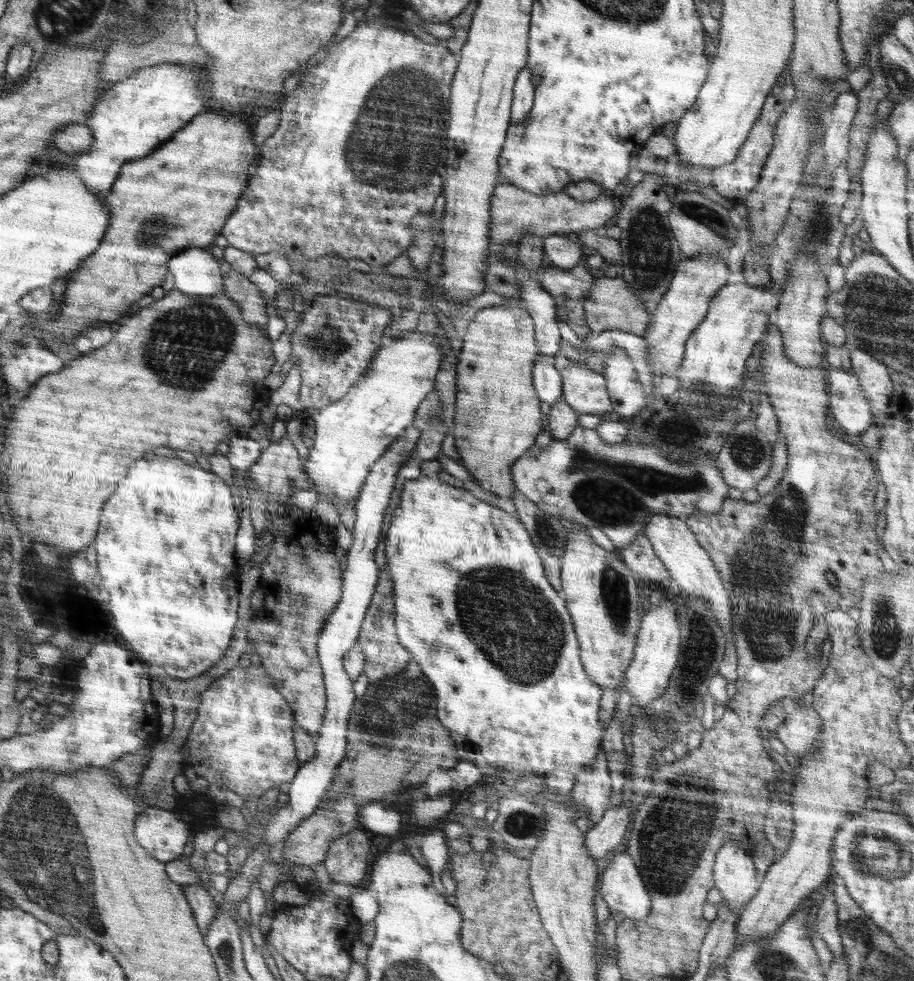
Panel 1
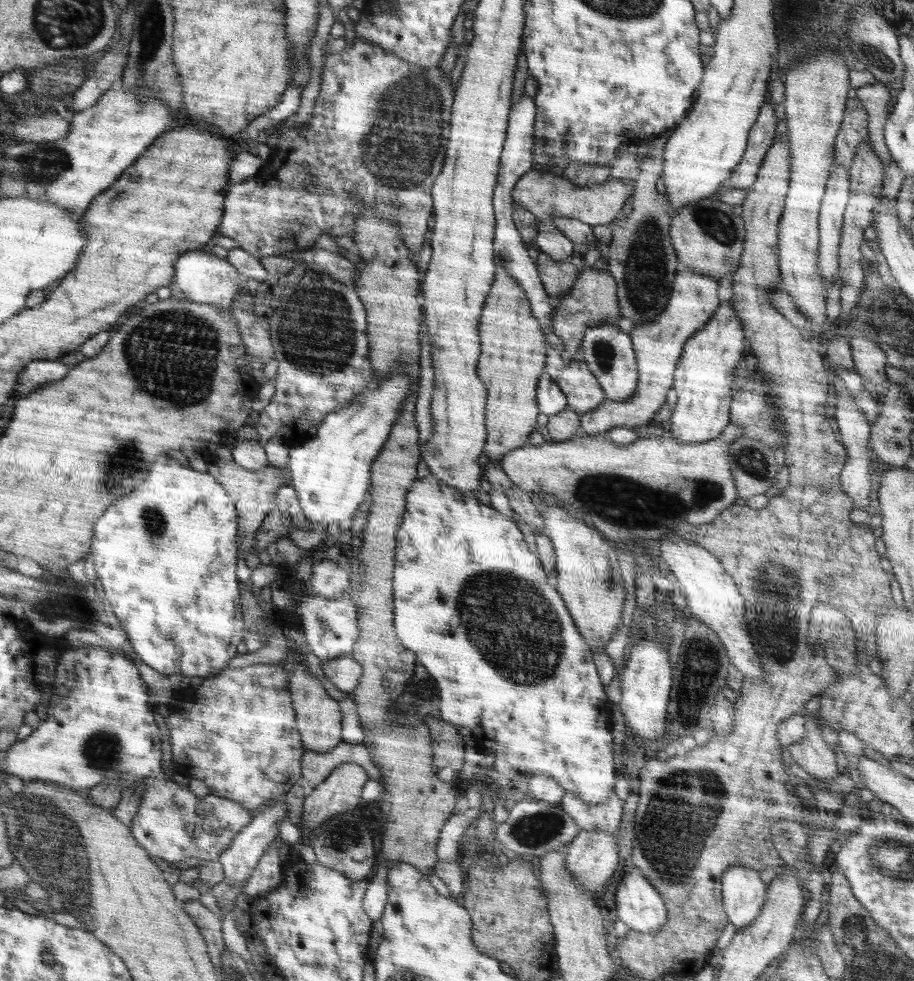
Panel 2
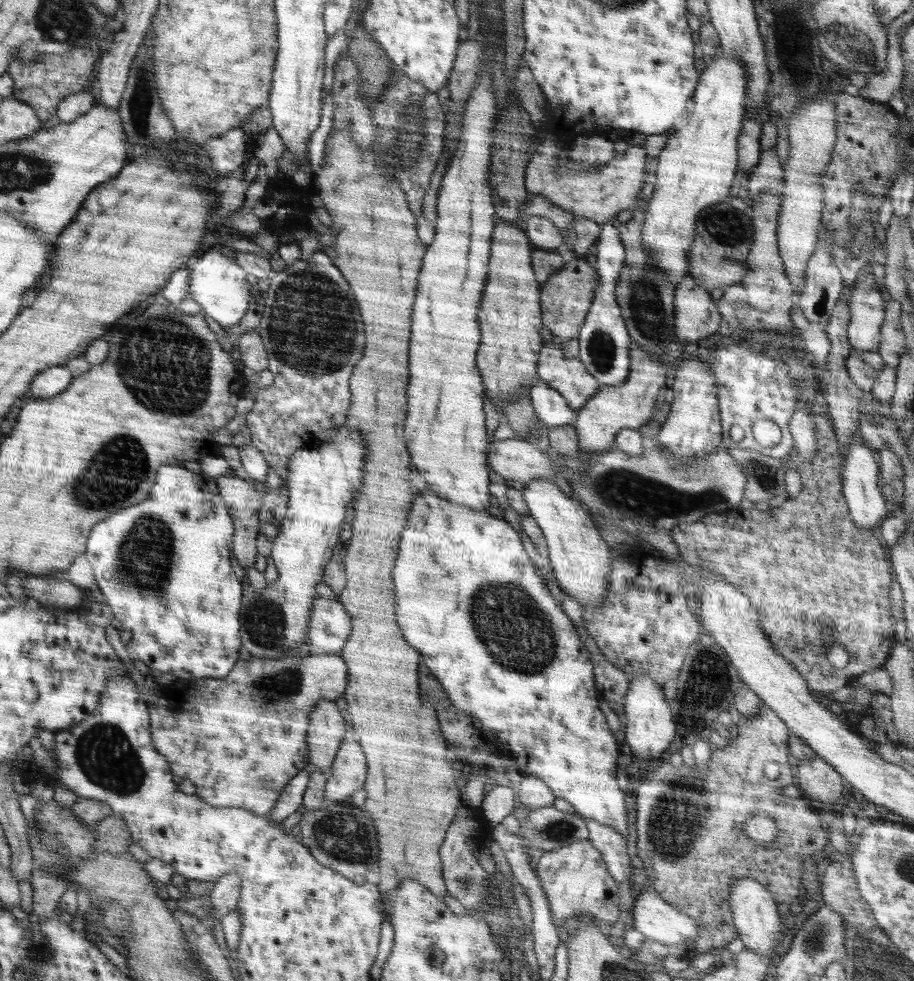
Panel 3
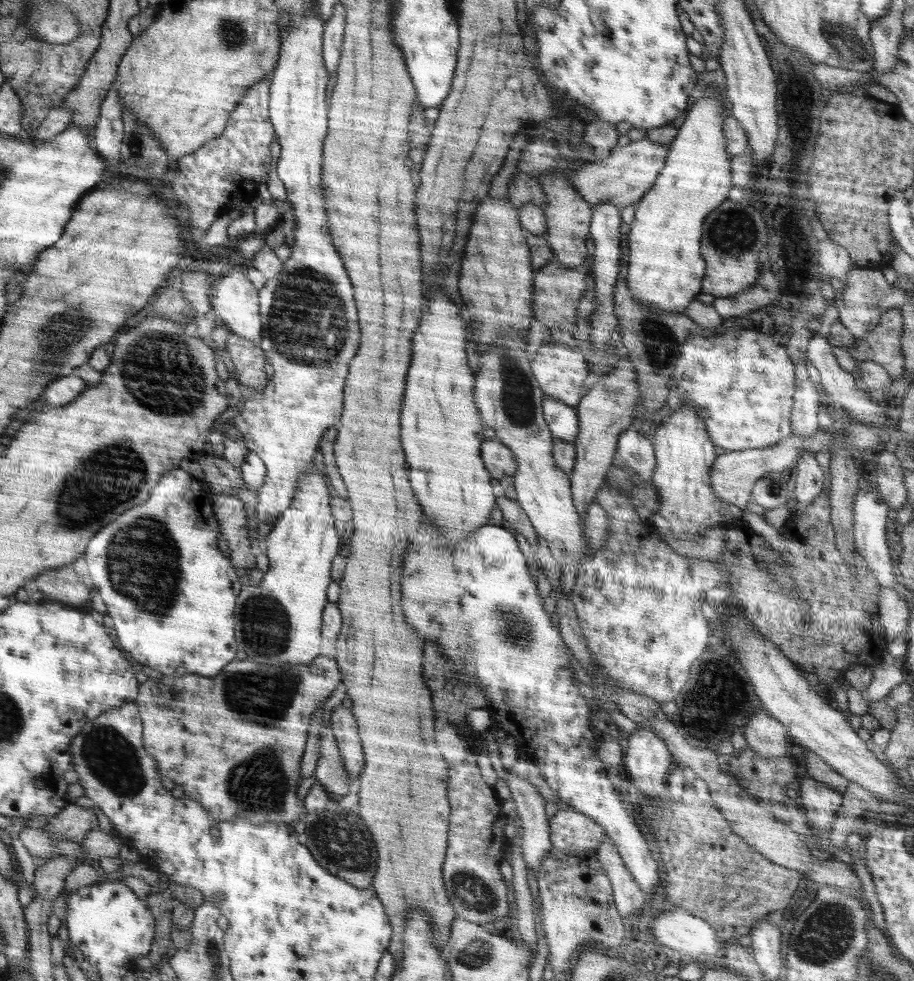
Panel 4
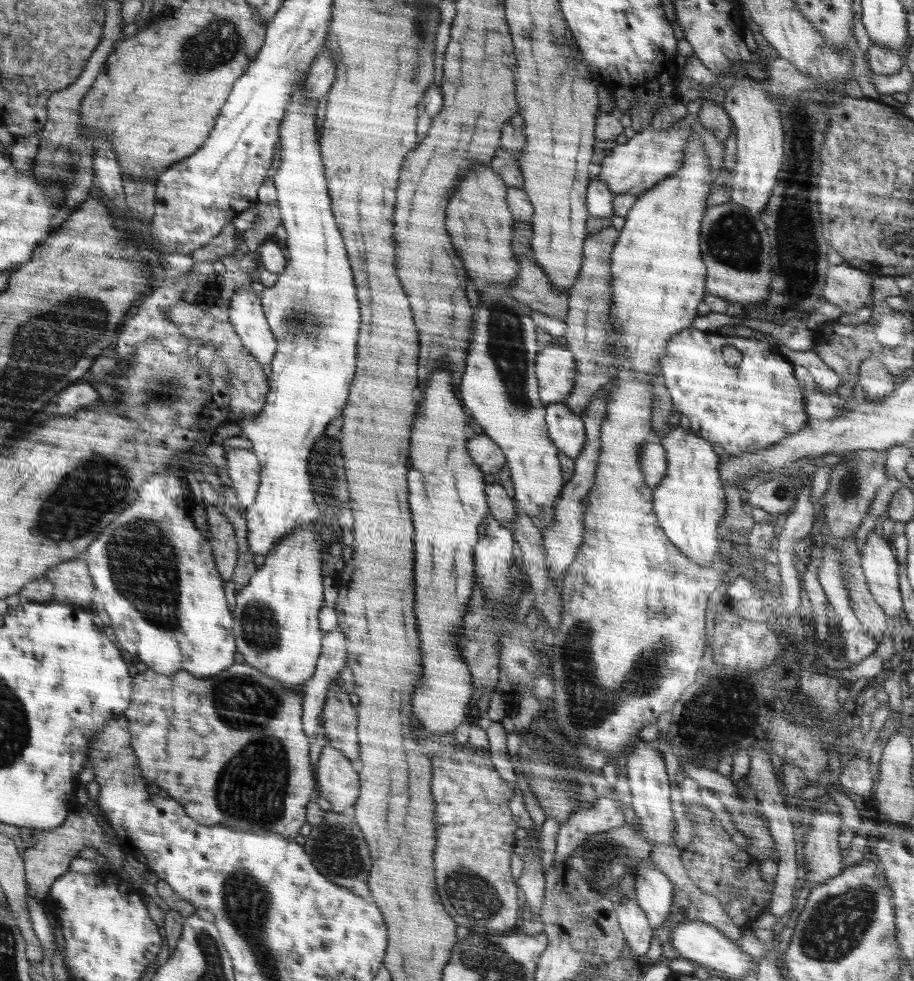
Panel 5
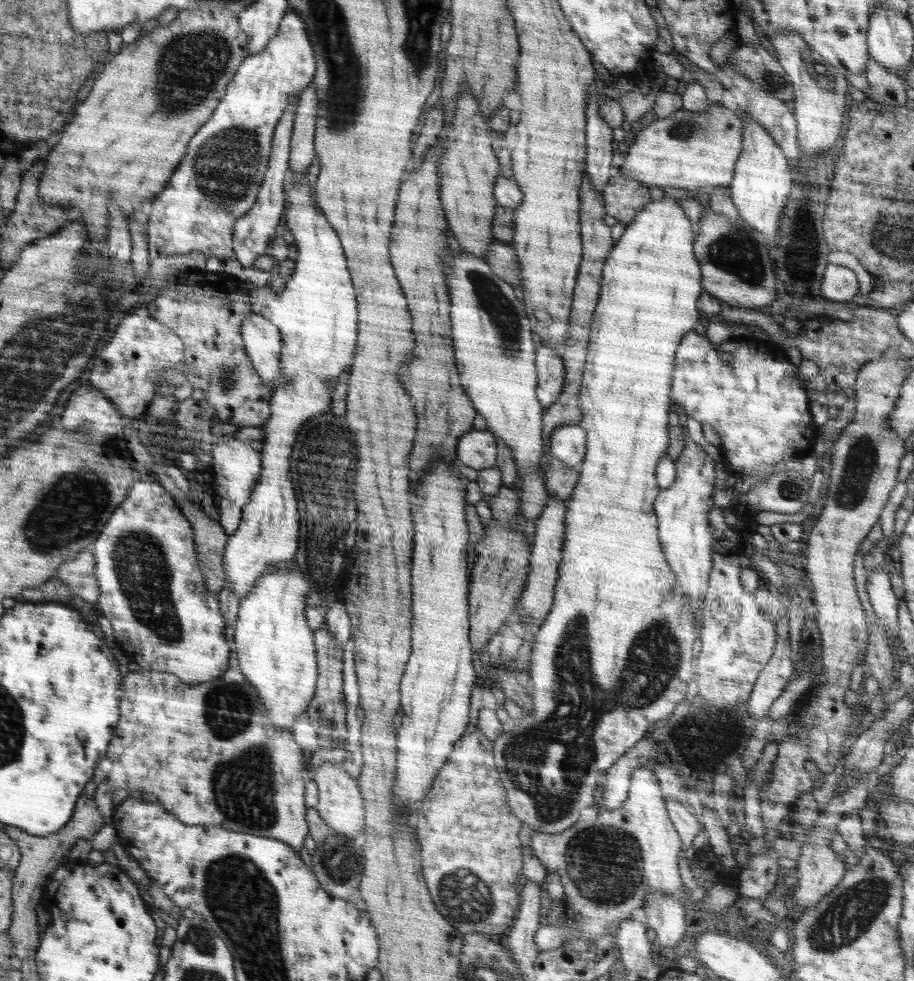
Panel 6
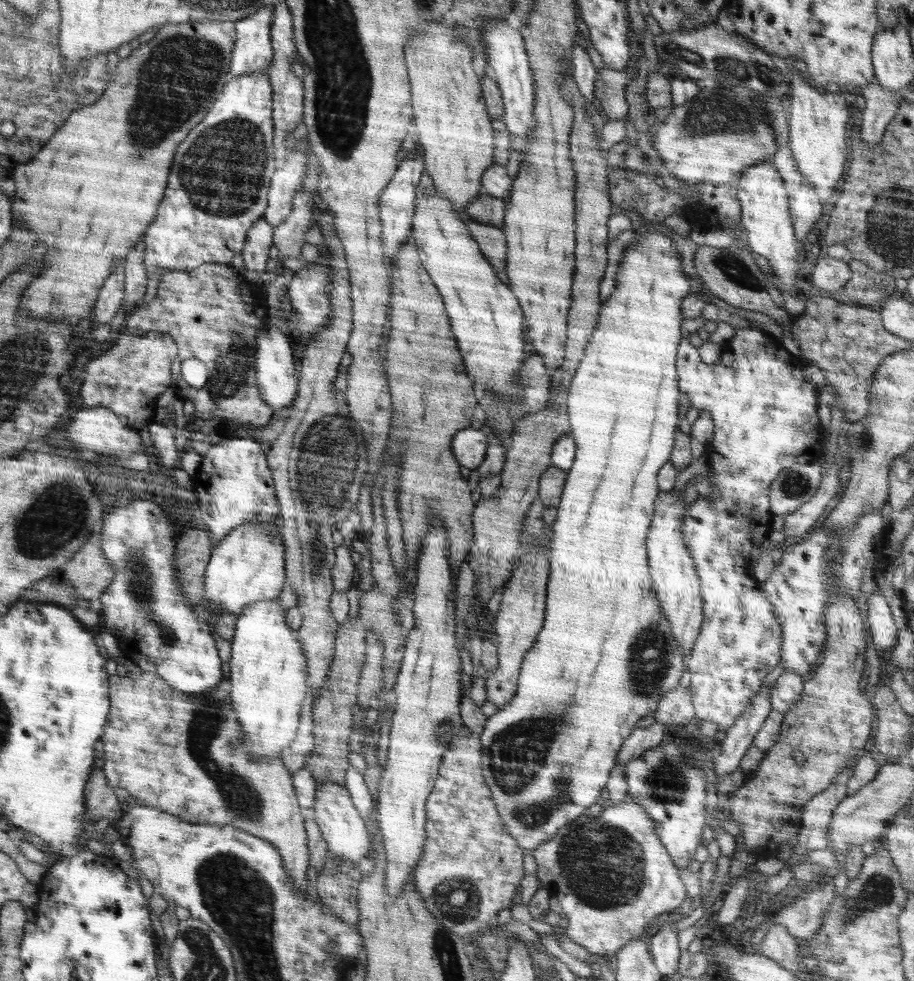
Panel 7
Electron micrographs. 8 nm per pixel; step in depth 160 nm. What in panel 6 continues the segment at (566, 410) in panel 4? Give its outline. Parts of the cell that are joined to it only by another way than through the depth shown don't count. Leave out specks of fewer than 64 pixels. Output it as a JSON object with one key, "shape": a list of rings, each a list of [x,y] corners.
{"shape":[[[579,424],[556,427],[549,438],[551,455],[569,467],[577,468],[585,457],[587,432]]]}

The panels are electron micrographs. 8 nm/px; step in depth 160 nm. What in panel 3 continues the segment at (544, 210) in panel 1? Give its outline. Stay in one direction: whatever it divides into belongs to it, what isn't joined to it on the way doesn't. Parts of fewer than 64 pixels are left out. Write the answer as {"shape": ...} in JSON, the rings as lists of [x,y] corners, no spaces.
{"shape":[[[538,132],[536,134],[535,152],[530,157],[525,170],[525,189],[529,196],[539,194],[545,196],[549,202],[566,209],[575,216],[588,218],[599,225],[616,218],[620,210],[631,209],[639,192],[646,183],[646,159],[644,148],[646,136],[644,133],[636,134],[629,140],[628,150],[624,156],[613,158],[602,168],[581,165],[569,162],[563,153],[568,149],[568,143],[560,140],[556,134]]]}

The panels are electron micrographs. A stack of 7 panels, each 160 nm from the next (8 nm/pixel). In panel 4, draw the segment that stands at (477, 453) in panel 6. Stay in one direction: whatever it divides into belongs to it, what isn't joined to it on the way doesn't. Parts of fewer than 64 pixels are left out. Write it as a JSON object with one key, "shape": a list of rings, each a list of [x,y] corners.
{"shape":[[[486,439],[486,442],[481,444],[481,456],[484,458],[485,467],[496,480],[516,474],[517,459],[502,441]]]}

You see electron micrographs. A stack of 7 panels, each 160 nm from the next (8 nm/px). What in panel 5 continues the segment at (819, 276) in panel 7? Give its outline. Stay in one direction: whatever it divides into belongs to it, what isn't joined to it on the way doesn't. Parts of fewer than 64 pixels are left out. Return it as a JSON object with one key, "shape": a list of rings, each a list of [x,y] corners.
{"shape":[[[845,263],[830,264],[823,291],[826,301],[840,307],[842,313],[852,314],[864,309],[871,295],[872,275]]]}

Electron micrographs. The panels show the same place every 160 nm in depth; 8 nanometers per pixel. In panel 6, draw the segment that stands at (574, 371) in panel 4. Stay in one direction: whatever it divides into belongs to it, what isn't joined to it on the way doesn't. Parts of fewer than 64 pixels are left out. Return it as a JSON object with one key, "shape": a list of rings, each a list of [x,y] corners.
{"shape":[[[541,346],[537,350],[537,397],[548,408],[560,397],[564,385],[565,366],[562,355]]]}

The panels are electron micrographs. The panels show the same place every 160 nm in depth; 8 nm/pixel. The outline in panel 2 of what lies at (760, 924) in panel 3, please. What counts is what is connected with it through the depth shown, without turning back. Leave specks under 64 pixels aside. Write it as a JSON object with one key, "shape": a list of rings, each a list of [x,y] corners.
{"shape":[[[734,864],[722,874],[723,907],[730,924],[738,930],[748,926],[760,914],[764,904],[767,884],[758,873],[742,864]]]}

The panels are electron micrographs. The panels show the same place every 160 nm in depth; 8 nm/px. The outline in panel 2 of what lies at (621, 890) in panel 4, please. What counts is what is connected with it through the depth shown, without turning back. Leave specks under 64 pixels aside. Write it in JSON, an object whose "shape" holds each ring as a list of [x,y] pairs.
{"shape":[[[565,792],[561,807],[584,831],[608,831],[616,835],[622,820],[623,803],[615,792],[602,804],[584,804],[578,795]]]}

